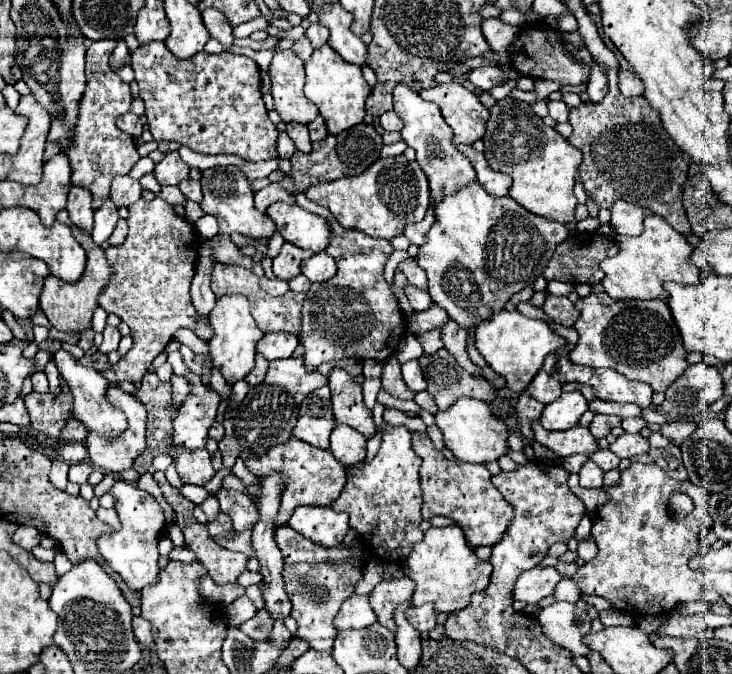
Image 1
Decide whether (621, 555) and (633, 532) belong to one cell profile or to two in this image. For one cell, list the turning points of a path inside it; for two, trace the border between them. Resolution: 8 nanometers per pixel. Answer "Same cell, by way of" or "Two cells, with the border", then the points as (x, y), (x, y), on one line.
Same cell, by way of (625, 542)

